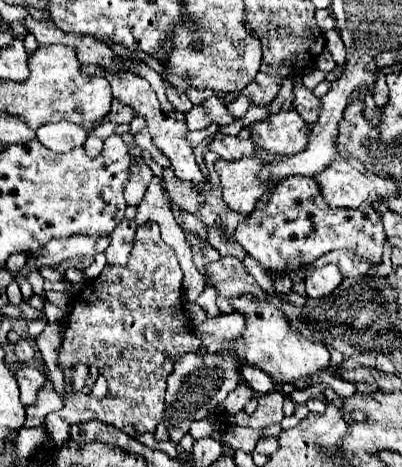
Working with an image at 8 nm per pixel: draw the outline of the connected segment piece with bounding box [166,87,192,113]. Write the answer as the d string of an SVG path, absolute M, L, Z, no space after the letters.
M168 87L168 89L166 89L166 95L168 95L168 101L170 101L178 111L188 113L188 111L192 109L192 103L190 103L188 95L178 95L172 87Z

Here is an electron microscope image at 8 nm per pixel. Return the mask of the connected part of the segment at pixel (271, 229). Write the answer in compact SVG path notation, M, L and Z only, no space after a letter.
M288 177L284 181L280 181L268 195L268 203L258 205L252 213L252 217L244 223L238 225L238 243L244 247L244 251L254 257L260 267L264 271L296 271L302 269L310 263L314 263L318 257L322 257L328 251L334 249L342 249L346 247L348 251L352 251L356 257L378 265L382 259L382 247L386 243L386 233L382 227L382 217L380 213L366 203L364 207L358 209L332 209L330 205L326 205L326 201L322 199L322 193L318 189L318 185L314 183L312 177Z

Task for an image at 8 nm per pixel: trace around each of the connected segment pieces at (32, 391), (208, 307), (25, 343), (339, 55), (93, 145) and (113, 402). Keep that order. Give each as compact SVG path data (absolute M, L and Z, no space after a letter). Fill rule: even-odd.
M20 367L16 369L16 381L18 381L18 387L20 387L20 399L22 403L28 407L28 405L34 405L36 397L38 397L38 389L44 385L46 381L46 375L42 371L38 371L36 367Z
M206 287L206 289L200 293L200 297L196 299L196 303L206 311L208 317L214 317L214 315L220 313L218 307L216 307L216 291L212 291L212 287Z
M20 337L20 339L14 343L14 353L16 353L16 357L18 357L22 363L30 363L30 361L34 359L34 355L36 355L36 347L34 347L34 343L32 343L30 339Z
M328 31L328 33L324 34L324 37L326 39L326 47L332 53L337 67L344 67L346 62L346 48L344 43L342 43L342 39L340 39L340 35L338 35L338 31Z
M88 135L88 141L84 143L84 151L88 157L98 157L102 151L102 139L98 139L96 135Z
M150 221L150 223L144 223L138 227L136 231L136 237L134 237L134 247L130 251L130 257L128 257L128 263L124 267L120 265L106 265L104 271L92 279L88 285L84 285L76 295L74 295L74 301L72 301L72 311L66 315L64 319L64 337L62 337L62 343L58 347L58 367L64 371L64 383L66 383L66 391L68 391L68 397L64 399L64 409L60 411L60 415L64 417L64 421L68 421L70 425L74 423L80 423L80 421L90 421L90 419L100 419L108 425L114 425L118 427L120 431L124 431L126 435L130 437L136 437L136 435L142 435L142 433L154 433L156 425L162 421L164 417L164 391L166 391L166 377L172 373L172 365L174 361L178 359L178 351L180 347L178 345L190 345L190 331L192 331L192 323L190 323L190 317L184 315L184 311L178 307L178 305L184 305L184 295L182 295L182 269L178 265L178 259L176 259L176 253L172 247L168 247L162 237L160 237L160 227L158 223ZM76 363L84 363L84 365L96 365L100 375L106 377L108 381L108 395L104 399L96 399L92 393L80 393L80 391L74 391L72 387L72 367Z

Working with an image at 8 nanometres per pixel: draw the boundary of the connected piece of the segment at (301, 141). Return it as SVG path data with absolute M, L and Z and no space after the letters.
M294 109L280 111L248 129L256 147L266 153L296 155L308 145L308 125Z

